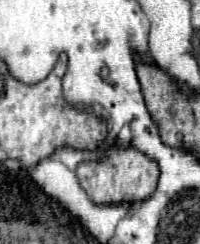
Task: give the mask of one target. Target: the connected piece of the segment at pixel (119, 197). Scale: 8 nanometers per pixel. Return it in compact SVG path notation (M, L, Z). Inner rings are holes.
M110 147L106 151L104 161L100 163L80 163L76 169L76 177L80 187L86 191L92 203L96 205L114 205L114 203L136 203L148 199L156 191L158 181L158 165L144 153L134 147Z

